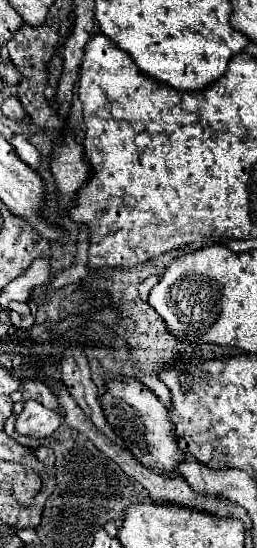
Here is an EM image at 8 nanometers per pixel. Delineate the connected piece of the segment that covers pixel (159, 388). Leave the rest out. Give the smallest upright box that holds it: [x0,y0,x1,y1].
[143,378,171,410]

